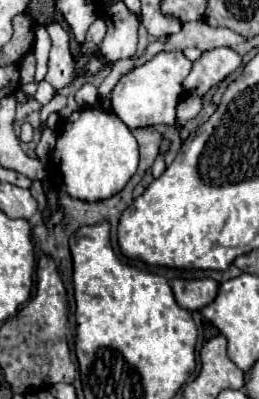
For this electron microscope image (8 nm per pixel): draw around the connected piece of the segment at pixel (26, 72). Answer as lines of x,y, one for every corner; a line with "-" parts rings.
32,50
20,62
20,84
34,82
34,72
36,72
36,56
34,56
34,50

